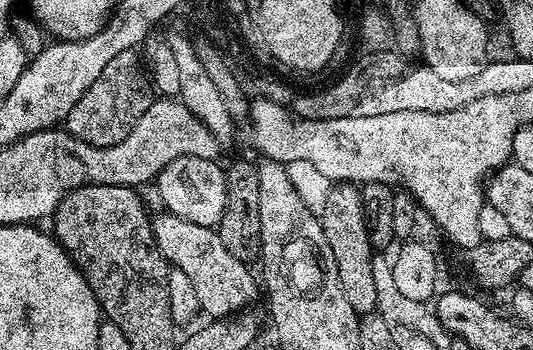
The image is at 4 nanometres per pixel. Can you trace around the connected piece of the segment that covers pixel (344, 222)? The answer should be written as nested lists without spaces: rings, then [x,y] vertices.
[[[336,183],[326,197],[326,205],[318,213],[322,233],[330,241],[330,250],[334,252],[334,265],[338,265],[338,281],[346,301],[357,313],[372,313],[377,310],[378,291],[374,287],[373,270],[371,269],[374,248],[368,236],[368,226],[364,216],[364,202],[360,196],[361,188],[354,183]]]

